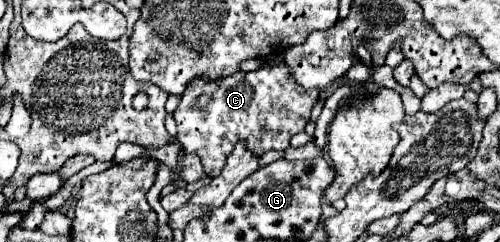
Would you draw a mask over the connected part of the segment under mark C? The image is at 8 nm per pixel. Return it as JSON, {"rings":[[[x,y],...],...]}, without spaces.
{"rings":[[[285,64],[255,72],[235,72],[221,80],[195,78],[187,84],[181,104],[173,114],[179,130],[177,140],[185,154],[197,154],[201,158],[207,174],[213,178],[219,176],[239,138],[247,138],[249,146],[261,154],[289,148],[291,136],[305,130],[317,98],[319,90],[299,86]]]}

